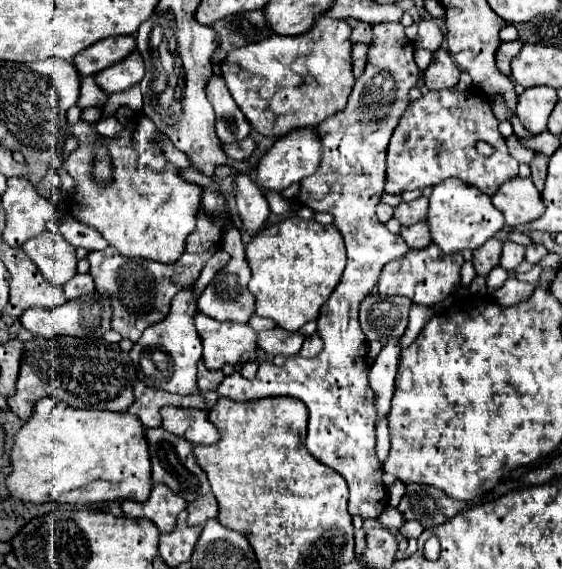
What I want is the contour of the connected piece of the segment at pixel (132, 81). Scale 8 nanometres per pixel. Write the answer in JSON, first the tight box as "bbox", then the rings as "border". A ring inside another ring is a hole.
{"bbox":[94,51,144,95],"border":[[[134,51],[132,55],[128,55],[124,61],[120,61],[118,65],[106,67],[102,69],[94,79],[96,85],[112,95],[112,93],[122,93],[126,89],[130,89],[132,85],[138,85],[144,77],[144,65],[142,65],[142,57],[138,55],[138,51]]]}

